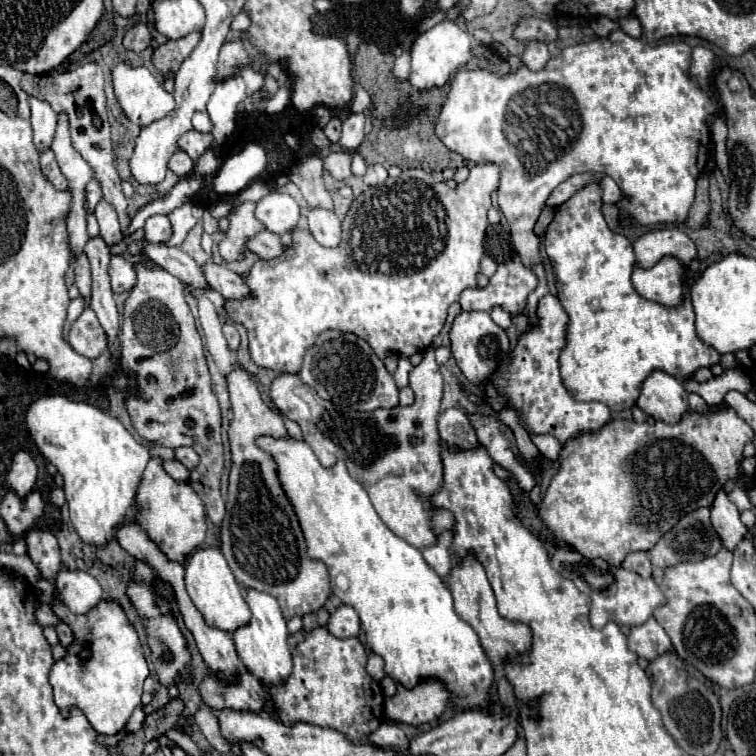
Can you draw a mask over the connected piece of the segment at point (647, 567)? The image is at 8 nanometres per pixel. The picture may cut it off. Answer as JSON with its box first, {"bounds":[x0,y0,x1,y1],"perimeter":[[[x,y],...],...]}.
{"bounds":[622,551,652,577],"perimeter":[[[642,551],[628,553],[626,559],[624,559],[624,563],[622,563],[622,567],[628,569],[628,571],[638,573],[638,575],[642,575],[642,577],[650,577],[650,571],[652,571],[652,565],[650,565],[648,555],[642,553]]]}

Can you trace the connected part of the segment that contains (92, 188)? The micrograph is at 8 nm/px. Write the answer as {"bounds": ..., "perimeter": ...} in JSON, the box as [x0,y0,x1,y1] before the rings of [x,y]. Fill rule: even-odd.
{"bounds":[86,181,102,213],"perimeter":[[[90,181],[90,183],[86,185],[86,203],[88,203],[88,213],[94,211],[94,207],[96,207],[96,203],[98,203],[100,199],[102,199],[102,191],[100,191],[98,183]]]}

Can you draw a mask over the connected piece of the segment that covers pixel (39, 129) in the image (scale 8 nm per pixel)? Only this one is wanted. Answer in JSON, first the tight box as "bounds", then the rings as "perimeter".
{"bounds":[30,97,58,153],"perimeter":[[[30,97],[30,109],[32,109],[30,123],[34,129],[34,145],[42,153],[42,151],[50,149],[58,117],[54,115],[54,111],[48,103],[42,103],[40,99],[34,99],[34,97]]]}

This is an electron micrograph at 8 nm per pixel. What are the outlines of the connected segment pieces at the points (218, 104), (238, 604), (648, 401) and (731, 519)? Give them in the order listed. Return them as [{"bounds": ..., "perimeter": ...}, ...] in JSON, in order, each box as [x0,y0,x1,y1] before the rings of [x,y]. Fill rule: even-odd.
[{"bounds":[208,75,246,145],"perimeter":[[[240,75],[230,77],[214,89],[210,101],[208,101],[208,115],[212,119],[212,133],[216,143],[220,145],[230,137],[236,123],[238,105],[246,99],[246,85]]]},{"bounds":[186,547,250,631],"perimeter":[[[198,547],[186,559],[186,591],[198,611],[204,615],[206,623],[212,627],[222,627],[224,631],[234,631],[240,625],[248,623],[250,609],[242,597],[242,587],[234,579],[222,551],[218,547]]]},{"bounds":[636,371,690,423],"perimeter":[[[654,371],[644,379],[636,407],[640,407],[650,417],[662,419],[666,423],[676,423],[682,413],[690,411],[688,393],[678,379],[666,375],[664,371]]]},{"bounds":[710,491,748,551],"perimeter":[[[724,491],[718,493],[718,499],[714,499],[710,511],[712,511],[712,527],[716,529],[722,547],[734,551],[748,531],[746,525],[740,521],[740,511],[732,501],[728,501]]]}]

